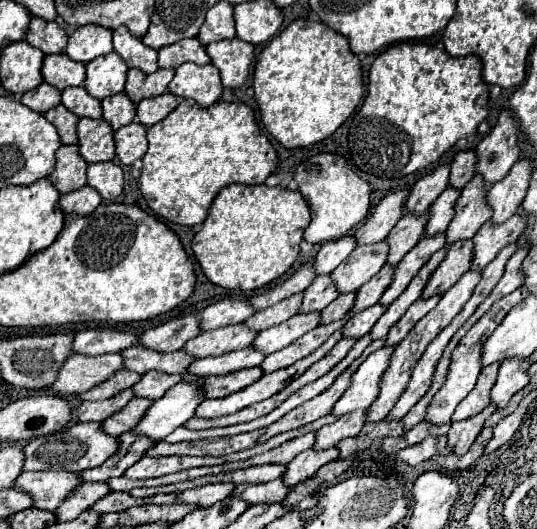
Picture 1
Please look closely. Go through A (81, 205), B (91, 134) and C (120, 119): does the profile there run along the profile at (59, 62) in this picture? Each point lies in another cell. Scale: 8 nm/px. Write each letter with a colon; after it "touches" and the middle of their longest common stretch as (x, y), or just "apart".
A: apart
B: apart
C: apart

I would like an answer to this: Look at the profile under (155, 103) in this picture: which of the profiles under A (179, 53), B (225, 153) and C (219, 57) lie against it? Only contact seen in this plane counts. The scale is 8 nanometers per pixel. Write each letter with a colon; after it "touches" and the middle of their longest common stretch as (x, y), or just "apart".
A: apart
B: touches (165, 117)
C: apart

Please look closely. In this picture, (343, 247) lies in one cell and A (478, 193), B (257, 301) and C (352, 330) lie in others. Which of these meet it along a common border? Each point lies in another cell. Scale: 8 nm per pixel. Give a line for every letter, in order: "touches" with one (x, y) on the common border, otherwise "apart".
A: apart
B: touches (313, 268)
C: apart

